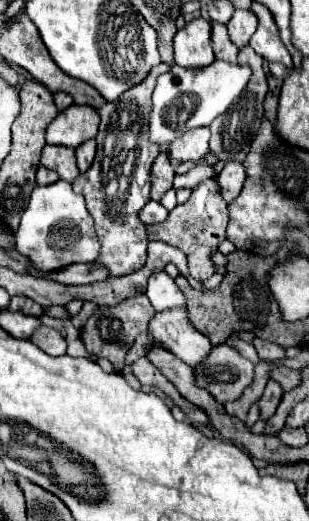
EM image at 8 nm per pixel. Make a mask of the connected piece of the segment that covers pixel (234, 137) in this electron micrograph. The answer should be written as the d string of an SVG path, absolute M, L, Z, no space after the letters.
M247 45L239 49L238 52L239 65L249 65L251 67L251 81L247 83L247 91L243 91L243 97L239 97L239 101L235 101L235 105L231 105L231 109L227 109L227 113L223 113L223 117L217 117L209 129L211 129L211 141L209 141L209 151L217 157L219 163L227 163L227 161L243 161L249 153L249 145L253 141L253 137L257 135L257 129L263 121L263 99L267 95L267 77L263 71L263 57L259 57L254 49Z

